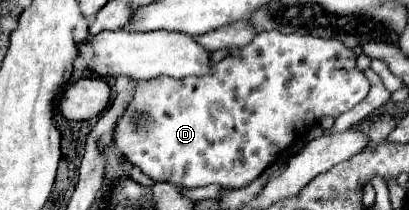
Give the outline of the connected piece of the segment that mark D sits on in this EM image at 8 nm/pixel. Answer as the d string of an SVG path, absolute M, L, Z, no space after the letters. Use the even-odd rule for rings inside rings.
M264 31L264 33L258 33L252 43L242 47L242 51L234 49L230 57L216 63L212 75L184 77L184 79L158 77L158 79L150 79L146 85L138 85L132 103L128 105L124 117L116 125L114 145L118 145L120 155L124 155L132 165L140 167L154 181L170 181L170 183L182 185L186 189L196 189L196 187L204 187L204 185L212 185L212 183L228 187L228 189L240 189L240 187L250 185L278 157L278 153L282 153L286 147L296 143L296 139L304 137L312 123L318 123L326 115L330 115L330 117L342 115L344 111L352 109L356 103L366 99L368 91L370 91L370 83L364 77L364 73L356 67L356 55L352 55L350 49L344 47L344 43L338 43L338 39L318 39L314 35L300 35L300 33L284 35L280 31Z

